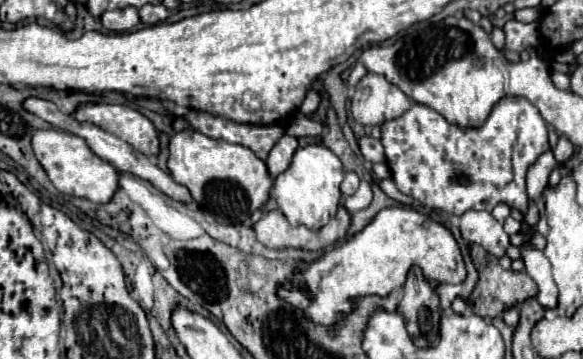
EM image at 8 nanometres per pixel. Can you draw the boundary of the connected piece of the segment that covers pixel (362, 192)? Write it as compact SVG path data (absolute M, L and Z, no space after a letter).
M362 181L360 187L358 187L358 191L344 201L344 207L346 207L350 213L356 213L356 211L368 207L370 201L372 201L372 187L370 187L368 181Z

